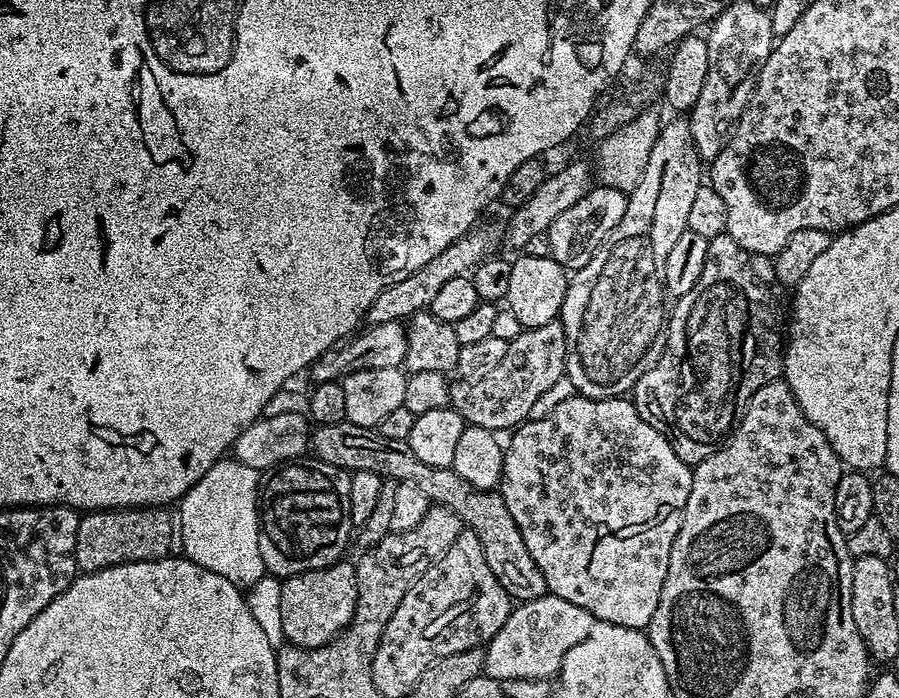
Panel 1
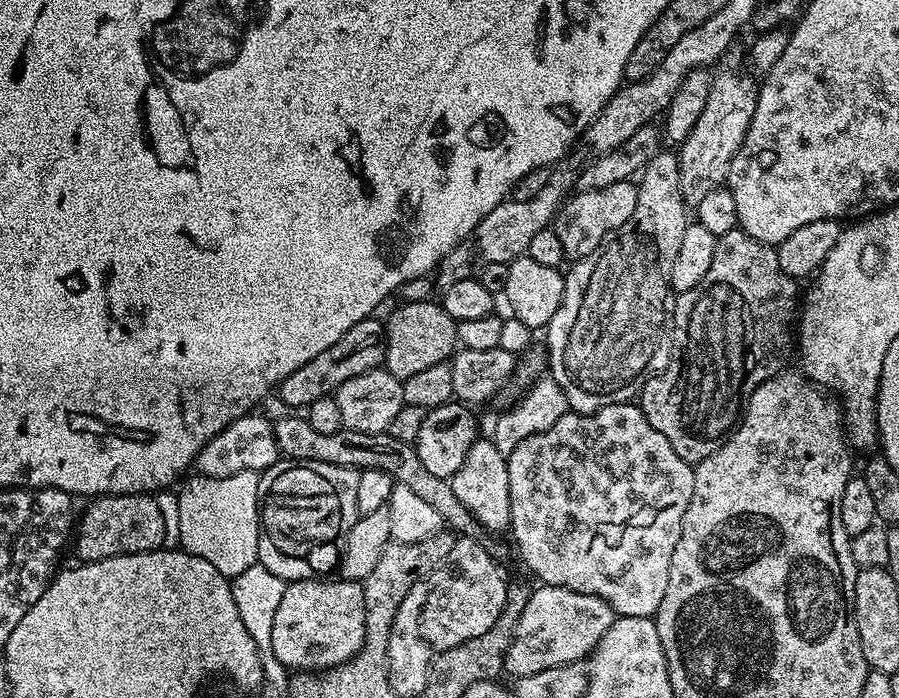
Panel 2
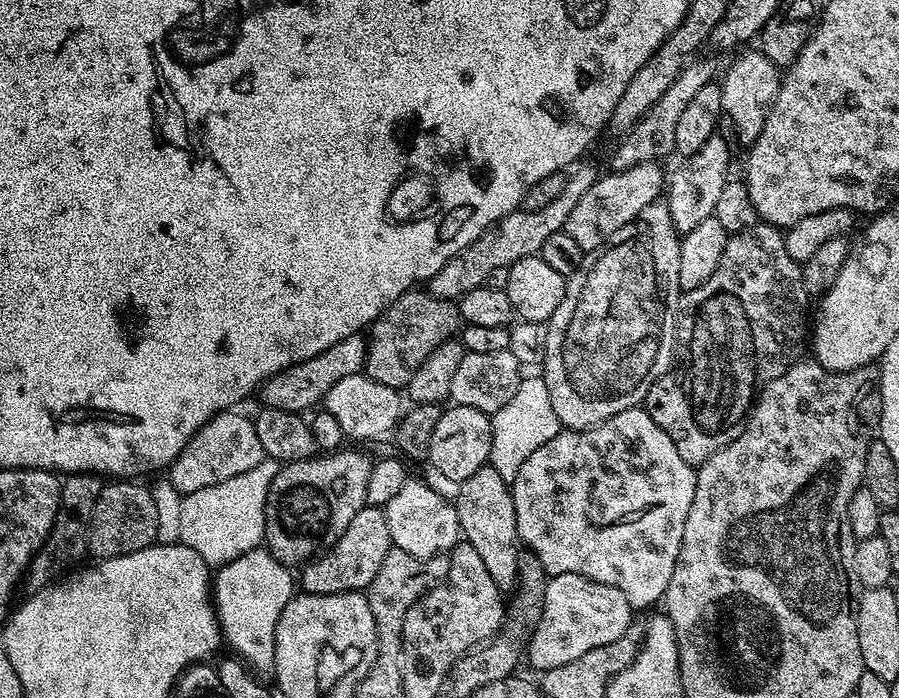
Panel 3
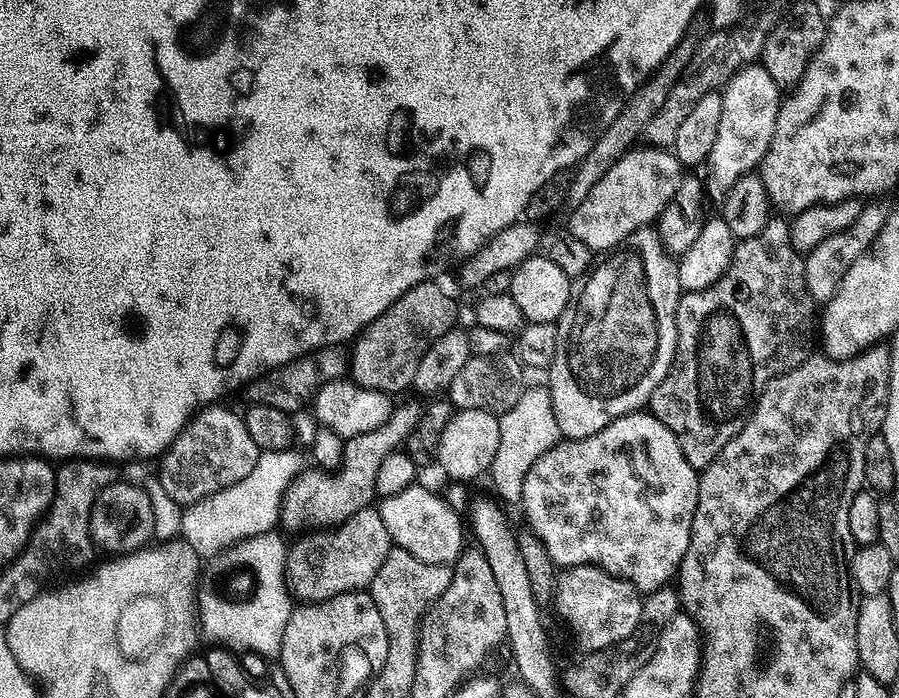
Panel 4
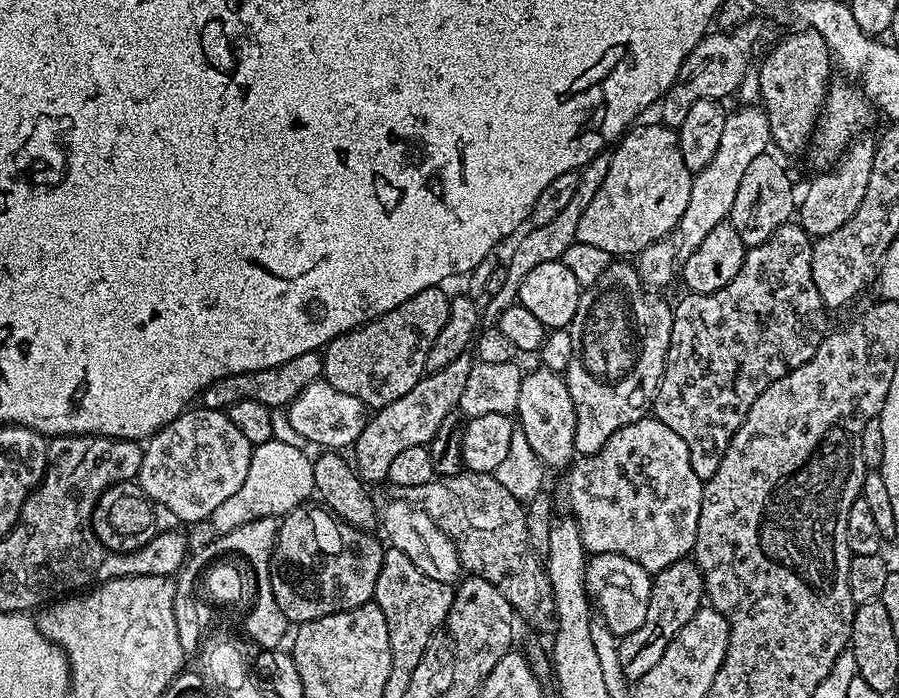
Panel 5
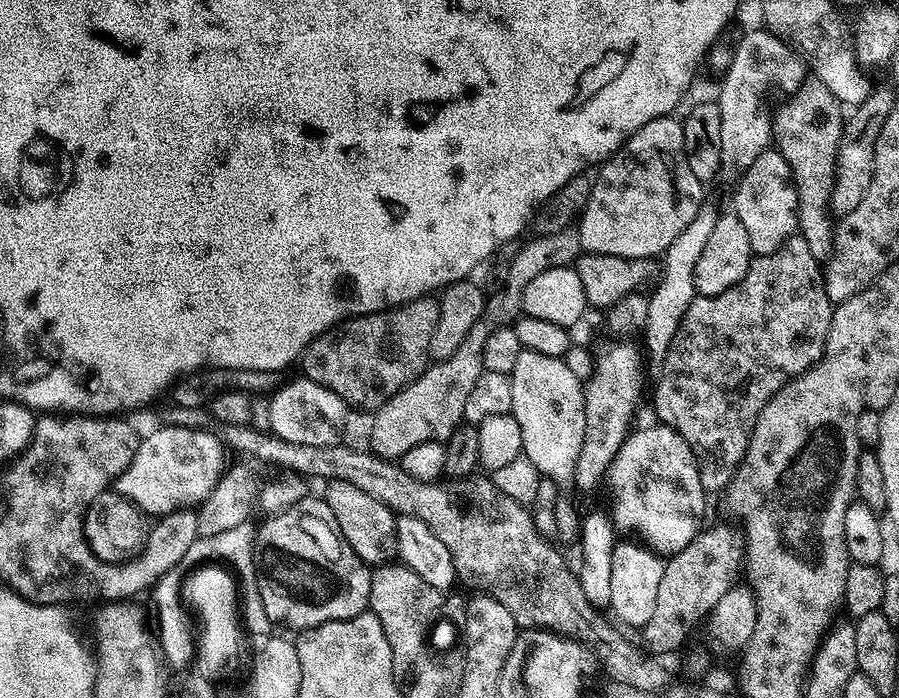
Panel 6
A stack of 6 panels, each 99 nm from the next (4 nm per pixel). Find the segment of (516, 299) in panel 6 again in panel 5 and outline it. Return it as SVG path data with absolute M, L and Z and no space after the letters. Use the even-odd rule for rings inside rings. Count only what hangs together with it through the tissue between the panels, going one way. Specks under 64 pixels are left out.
M593 155L580 172L580 185L578 190L574 190L574 198L570 198L570 203L567 204L566 210L562 210L562 214L558 214L558 218L554 218L554 222L535 229L532 235L536 236L524 236L521 238L520 245L517 246L516 253L512 256L512 261L506 264L506 279L502 290L498 290L498 294L493 296L490 301L491 307L494 306L493 309L506 308L517 299L520 279L530 270L534 270L534 266L538 266L542 262L561 259L564 251L571 244L577 243L576 231L578 230L578 222L582 218L586 206L590 206L594 194L602 186L602 178L606 178L606 170L610 170L611 161L611 155Z

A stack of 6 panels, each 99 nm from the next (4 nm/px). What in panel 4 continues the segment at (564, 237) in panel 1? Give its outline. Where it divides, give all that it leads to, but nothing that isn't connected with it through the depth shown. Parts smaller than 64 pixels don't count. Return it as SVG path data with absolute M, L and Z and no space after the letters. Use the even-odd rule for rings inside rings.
M634 146L626 155L618 158L618 162L614 162L614 166L610 166L610 170L606 170L606 174L598 178L598 182L594 182L590 194L586 194L584 201L571 209L572 217L568 220L567 231L574 238L578 238L578 242L586 242L586 246L592 249L593 253L604 254L609 250L619 249L630 234L634 234L640 228L655 225L663 217L665 208L675 201L676 191L682 183L680 159L671 151L657 146L640 147Z

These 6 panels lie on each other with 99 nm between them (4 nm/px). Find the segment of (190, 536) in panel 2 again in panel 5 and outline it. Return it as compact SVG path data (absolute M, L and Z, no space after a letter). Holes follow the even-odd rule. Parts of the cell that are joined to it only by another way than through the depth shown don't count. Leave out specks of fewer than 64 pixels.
M273 438L264 444L257 444L252 450L252 461L246 482L240 496L248 499L248 508L257 517L274 516L283 518L289 512L313 499L316 486L314 480L313 457L307 456L300 448Z

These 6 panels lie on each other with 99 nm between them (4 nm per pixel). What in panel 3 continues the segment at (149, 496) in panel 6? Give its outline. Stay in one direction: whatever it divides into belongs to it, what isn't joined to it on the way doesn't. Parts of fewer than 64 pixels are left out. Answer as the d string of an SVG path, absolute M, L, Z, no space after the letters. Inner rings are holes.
M236 410L219 412L213 420L206 422L167 469L166 475L172 479L173 486L180 494L206 490L206 486L218 486L218 482L226 482L226 478L238 478L238 474L254 470L254 466L266 459L262 442L258 442L255 423L238 413Z

